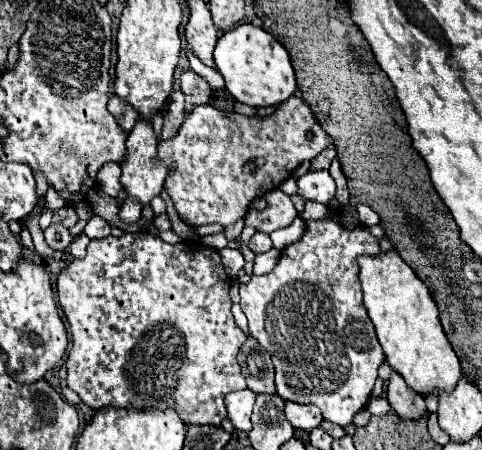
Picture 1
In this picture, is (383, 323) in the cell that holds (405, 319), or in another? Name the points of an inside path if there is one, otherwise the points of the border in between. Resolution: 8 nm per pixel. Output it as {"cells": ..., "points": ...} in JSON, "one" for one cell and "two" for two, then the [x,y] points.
{"cells":"one","points":[[394,318]]}

